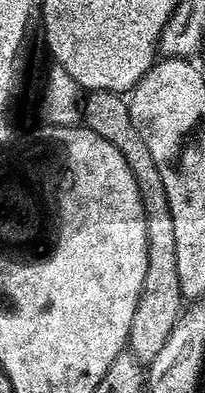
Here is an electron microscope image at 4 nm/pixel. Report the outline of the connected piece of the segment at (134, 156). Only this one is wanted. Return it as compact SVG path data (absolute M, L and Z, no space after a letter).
M108 90L90 92L81 101L81 119L85 127L100 134L100 138L108 138L108 142L112 142L112 146L116 146L116 150L124 154L124 162L128 162L128 168L132 170L140 190L148 230L148 270L144 270L144 286L136 302L136 314L132 314L128 348L139 364L149 366L156 354L164 350L164 342L168 342L168 334L172 334L172 326L176 326L184 308L180 273L176 267L176 234L172 210L168 207L168 194L164 190L163 180L160 179L160 169L148 151L148 145L144 138L140 138L136 126L132 126L130 105L125 95Z

